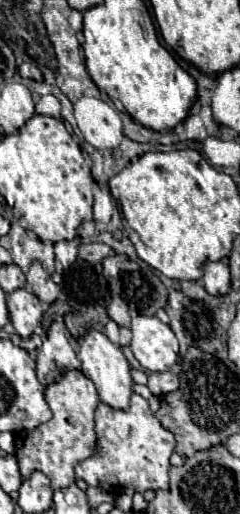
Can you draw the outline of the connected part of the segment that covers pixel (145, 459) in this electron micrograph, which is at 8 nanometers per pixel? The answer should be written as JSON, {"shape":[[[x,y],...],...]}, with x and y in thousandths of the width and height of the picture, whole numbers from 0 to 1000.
{"shape":[[[579,767],[546,770],[529,798],[479,798],[446,786],[413,786],[396,798],[404,837],[404,883],[313,907],[313,926],[346,930],[363,946],[413,946],[463,961],[563,961],[604,953],[704,949],[704,887],[729,872],[729,852],[621,798],[621,786]]]}

